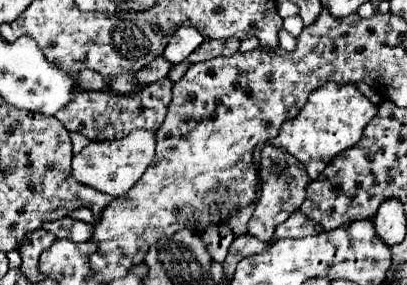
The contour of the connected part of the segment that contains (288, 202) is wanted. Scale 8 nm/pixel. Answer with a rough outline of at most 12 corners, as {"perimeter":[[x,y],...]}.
{"perimeter":[[285,149],[261,151],[261,197],[247,229],[271,243],[301,207],[309,175]]}

